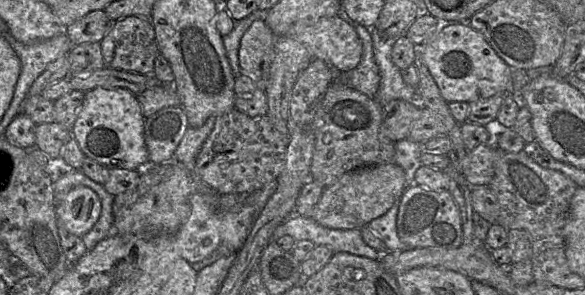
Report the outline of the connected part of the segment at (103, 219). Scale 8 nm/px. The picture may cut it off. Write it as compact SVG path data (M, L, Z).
M96 182L94 187L91 185L84 184L83 186L92 189L100 198L101 201L101 212L97 222L94 224L92 229L81 237L87 251L92 250L98 242L113 235L113 201L114 195L110 194L102 184Z

